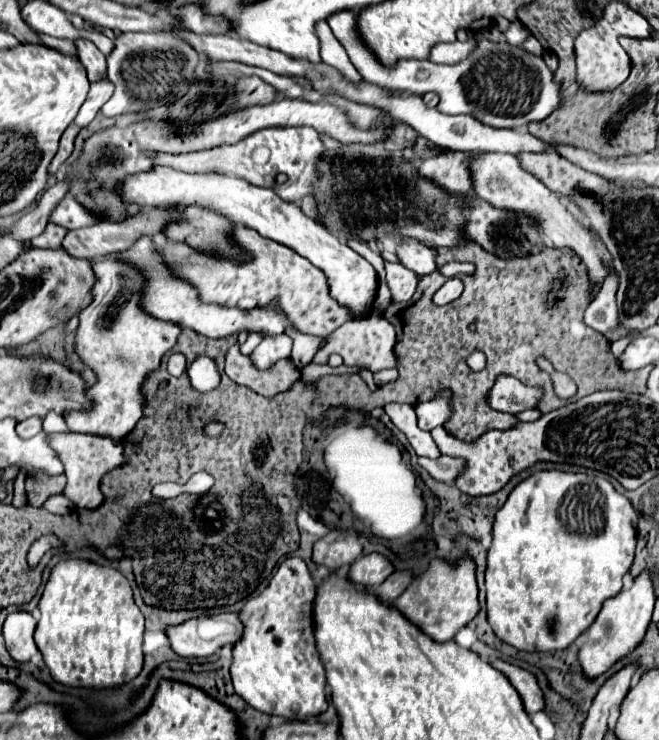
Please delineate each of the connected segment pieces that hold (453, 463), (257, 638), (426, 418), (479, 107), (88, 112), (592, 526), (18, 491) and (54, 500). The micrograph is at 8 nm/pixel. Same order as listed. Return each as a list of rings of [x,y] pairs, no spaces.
[[[441,456],[437,460],[431,458],[419,458],[419,464],[437,480],[441,482],[453,482],[459,474],[459,470],[463,468],[463,460],[455,460],[451,456]]]
[[[287,556],[279,562],[269,586],[257,598],[247,598],[241,608],[243,634],[233,644],[231,680],[235,692],[253,708],[291,720],[303,720],[327,710],[325,670],[313,644],[313,598],[315,582],[307,564],[301,558]]]
[[[443,388],[431,400],[417,404],[415,410],[421,430],[433,430],[437,426],[443,426],[453,414],[453,392],[449,388]]]
[[[341,10],[331,15],[326,21],[337,40],[343,44],[347,50],[353,66],[359,70],[363,80],[389,88],[389,90],[407,90],[409,94],[419,94],[419,92],[435,92],[439,94],[439,104],[437,108],[443,110],[445,114],[469,114],[473,118],[479,118],[479,122],[493,126],[493,128],[521,128],[533,120],[543,120],[551,114],[551,110],[559,104],[559,86],[553,82],[553,72],[545,66],[545,62],[539,56],[533,56],[525,52],[521,46],[509,46],[507,42],[487,42],[481,40],[479,46],[459,64],[447,66],[447,64],[435,64],[429,60],[399,60],[393,68],[383,68],[375,62],[373,54],[365,48],[365,44],[359,38],[356,27],[357,16],[352,10]]]
[[[103,76],[103,82],[91,82],[87,100],[81,106],[81,110],[75,118],[75,124],[87,126],[95,118],[95,114],[101,110],[101,106],[113,96],[113,90],[115,90],[115,86],[107,76]]]
[[[539,470],[525,480],[521,480],[509,494],[507,502],[499,508],[495,514],[493,522],[493,540],[491,540],[491,550],[487,552],[487,572],[485,572],[485,586],[487,586],[487,616],[489,624],[495,630],[495,634],[511,644],[517,650],[525,652],[547,652],[547,650],[563,650],[573,640],[587,630],[593,620],[597,618],[603,602],[607,598],[613,598],[621,586],[623,586],[623,574],[629,570],[635,554],[635,544],[637,544],[637,512],[629,498],[625,498],[621,492],[613,488],[609,480],[603,476],[593,476],[589,472],[565,472],[565,470]]]
[[[23,469],[14,480],[14,497],[12,504],[15,508],[22,508],[28,502],[25,490],[26,476],[26,469]]]
[[[53,495],[45,501],[43,507],[53,514],[66,515],[74,506],[64,495]]]

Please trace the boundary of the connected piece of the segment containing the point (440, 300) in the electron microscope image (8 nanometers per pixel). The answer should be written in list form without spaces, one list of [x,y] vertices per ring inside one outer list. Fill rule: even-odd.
[[[459,278],[449,279],[435,294],[435,304],[447,304],[451,300],[455,300],[464,289],[463,282]],[[445,292],[445,294],[441,294]]]

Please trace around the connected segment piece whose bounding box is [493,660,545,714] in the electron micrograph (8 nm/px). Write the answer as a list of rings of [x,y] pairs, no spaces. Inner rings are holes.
[[[495,660],[493,666],[503,672],[509,682],[515,686],[515,690],[519,692],[523,704],[525,704],[525,710],[529,714],[535,714],[535,712],[541,712],[545,708],[545,698],[543,698],[543,690],[535,678],[535,674],[531,674],[529,670],[523,670],[515,664],[509,664],[509,662],[503,662],[503,660]]]

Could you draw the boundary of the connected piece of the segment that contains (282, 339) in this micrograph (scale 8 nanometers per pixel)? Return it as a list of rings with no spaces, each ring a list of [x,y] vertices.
[[[275,334],[275,338],[263,338],[261,344],[251,354],[255,366],[259,368],[269,368],[279,358],[285,356],[291,356],[291,338],[287,334]]]

